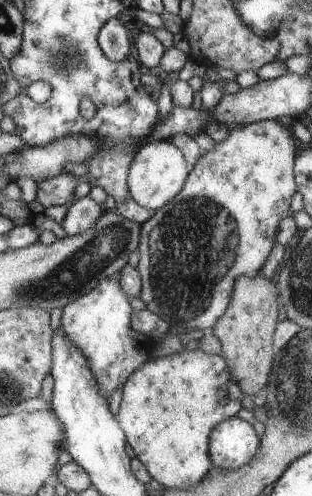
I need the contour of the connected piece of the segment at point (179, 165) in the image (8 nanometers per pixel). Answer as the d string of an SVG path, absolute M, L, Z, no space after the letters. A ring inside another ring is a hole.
M155 140L139 148L128 173L128 189L131 197L146 209L157 211L181 193L191 167L186 156L173 142Z

